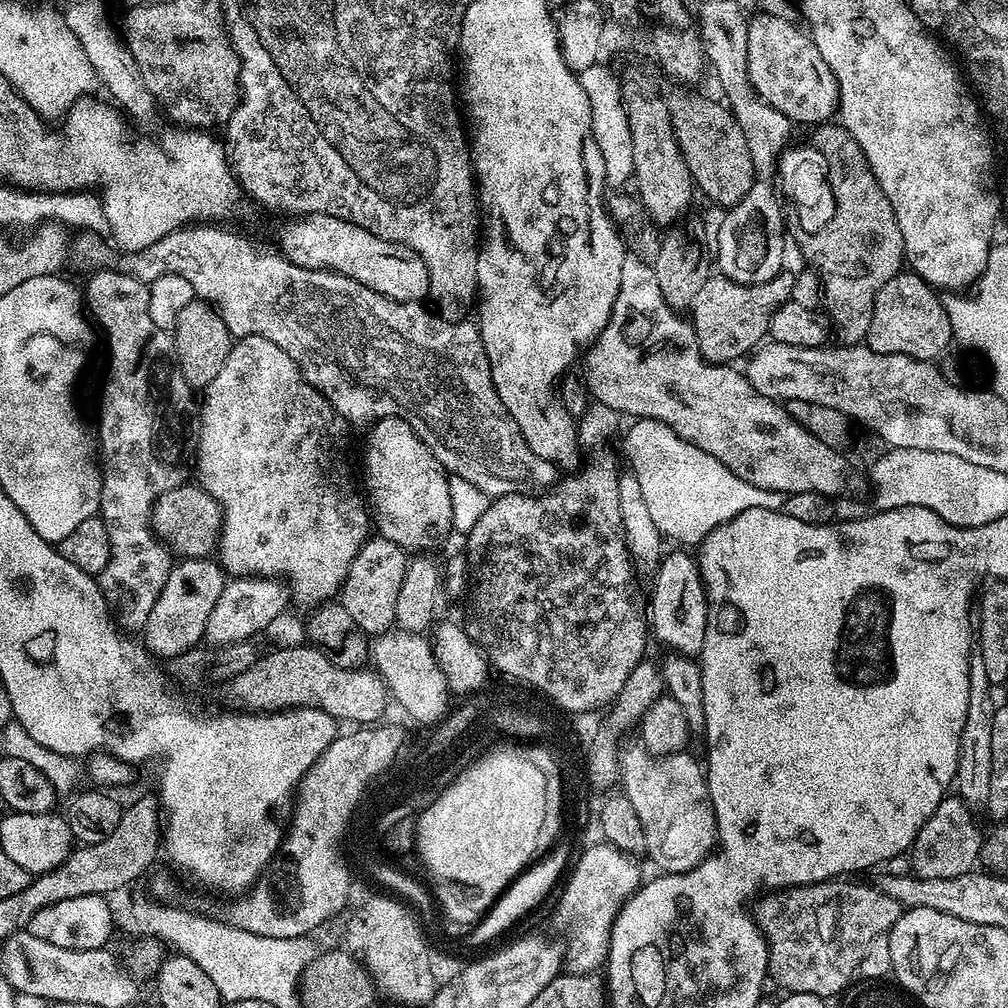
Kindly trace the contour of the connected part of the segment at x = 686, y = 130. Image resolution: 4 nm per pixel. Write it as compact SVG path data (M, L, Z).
M676 86L674 88L676 89L674 89L672 93L667 93L666 99L668 102L668 109L670 110L670 118L672 119L672 129L676 135L676 141L680 147L680 153L684 155L684 161L686 162L686 166L692 175L692 183L698 189L699 195L701 192L706 199L713 200L713 202L717 204L714 204L717 209L727 210L733 208L735 204L742 202L742 198L746 198L746 194L750 194L750 186L754 186L754 182L757 179L754 174L754 162L750 158L750 150L746 146L746 134L742 134L742 126L738 126L738 122L734 118L732 109L728 107L727 103L721 102L719 99L717 99L718 101L711 100L710 97L703 96L700 92L694 92L698 90L693 90L688 86Z

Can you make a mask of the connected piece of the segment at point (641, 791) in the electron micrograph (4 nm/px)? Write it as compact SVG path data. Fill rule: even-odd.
M643 746L624 748L619 753L619 787L634 806L645 834L647 858L657 864L661 873L685 872L697 868L713 851L716 839L716 815L708 797L705 769L691 756L691 751L675 752L669 756L651 756Z

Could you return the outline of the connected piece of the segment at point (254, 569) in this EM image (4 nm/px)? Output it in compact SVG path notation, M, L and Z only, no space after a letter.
M241 336L233 343L226 358L226 366L218 370L218 378L214 378L214 382L210 382L202 389L202 396L204 401L201 399L198 404L198 447L194 461L194 476L200 487L208 491L224 511L218 541L220 567L233 577L267 576L283 578L285 581L292 580L290 596L295 603L297 600L300 604L315 606L331 601L344 584L346 574L350 570L350 562L354 562L358 550L370 536L370 512L361 489L358 484L356 489L356 484L352 481L352 472L348 469L349 421L336 413L334 406L324 397L324 393L310 386L310 382L306 382L302 370L294 362L294 358L290 358L290 354L282 350L282 346L274 346L274 342L261 336Z

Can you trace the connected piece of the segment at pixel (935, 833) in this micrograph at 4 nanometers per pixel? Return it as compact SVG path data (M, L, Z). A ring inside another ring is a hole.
M949 794L941 800L938 810L926 818L922 830L918 830L911 846L911 871L920 878L958 878L973 871L980 858L982 831L972 817L973 809L956 794Z

